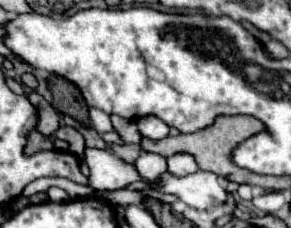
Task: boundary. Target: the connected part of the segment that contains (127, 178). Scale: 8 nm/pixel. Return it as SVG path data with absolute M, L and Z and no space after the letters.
M85 149L85 163L91 171L89 185L95 191L121 189L121 187L141 179L133 165L115 157L107 149Z

